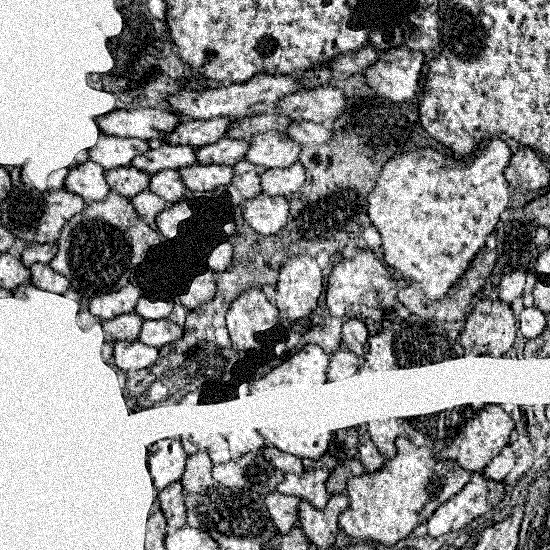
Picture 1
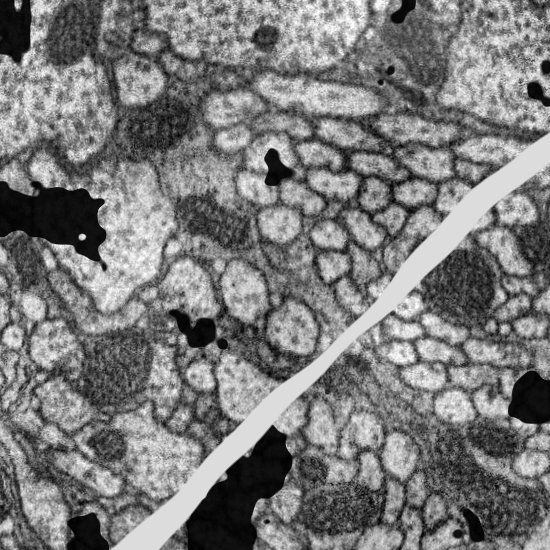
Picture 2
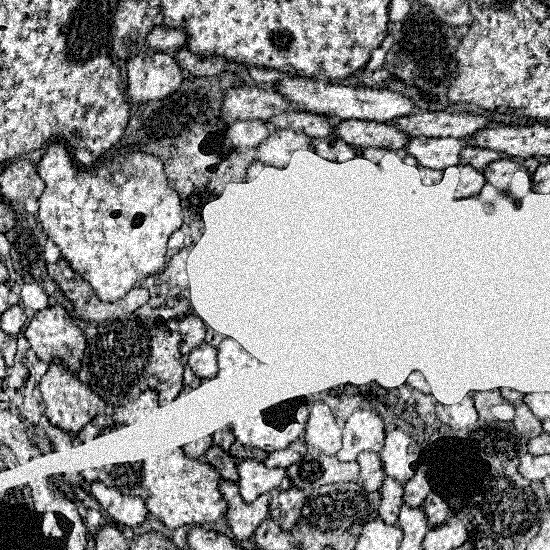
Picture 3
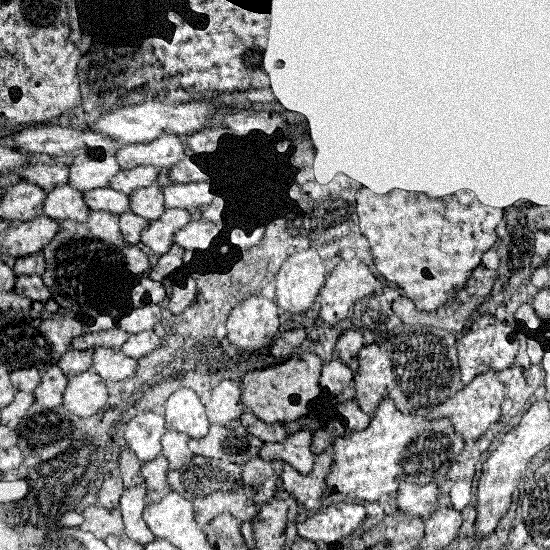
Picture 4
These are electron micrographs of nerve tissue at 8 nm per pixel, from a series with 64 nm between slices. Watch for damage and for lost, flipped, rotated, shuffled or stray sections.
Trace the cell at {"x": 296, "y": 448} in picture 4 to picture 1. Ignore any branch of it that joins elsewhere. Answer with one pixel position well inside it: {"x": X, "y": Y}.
{"x": 312, "y": 488}

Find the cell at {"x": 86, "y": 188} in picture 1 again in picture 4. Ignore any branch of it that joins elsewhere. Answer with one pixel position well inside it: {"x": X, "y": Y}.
{"x": 66, "y": 203}

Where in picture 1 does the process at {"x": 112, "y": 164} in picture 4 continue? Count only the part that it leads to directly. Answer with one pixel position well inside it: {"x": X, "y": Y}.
{"x": 108, "y": 152}

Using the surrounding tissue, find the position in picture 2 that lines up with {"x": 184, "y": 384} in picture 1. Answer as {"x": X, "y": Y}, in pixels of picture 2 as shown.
{"x": 370, "y": 405}

